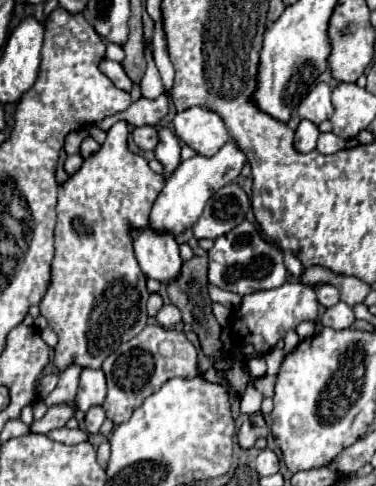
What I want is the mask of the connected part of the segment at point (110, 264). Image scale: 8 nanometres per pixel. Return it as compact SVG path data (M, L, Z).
M127 122L113 124L99 152L89 156L83 166L73 176L69 176L65 184L59 186L55 258L51 262L49 288L39 304L41 314L59 336L55 346L55 366L59 370L73 362L83 368L101 368L103 360L113 354L119 344L131 340L147 326L147 300L151 294L147 290L147 278L133 254L129 226L145 226L149 222L149 210L161 192L165 178L155 174L143 156L129 152L127 138Z

